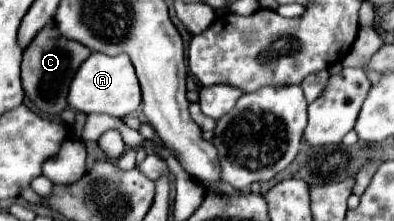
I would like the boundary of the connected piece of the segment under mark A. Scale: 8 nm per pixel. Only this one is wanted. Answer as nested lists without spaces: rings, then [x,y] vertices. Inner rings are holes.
[[[93,52],[75,72],[69,84],[67,102],[73,110],[85,112],[85,114],[109,114],[109,116],[123,118],[135,112],[141,104],[141,88],[129,56],[127,54],[107,56],[101,52]]]

